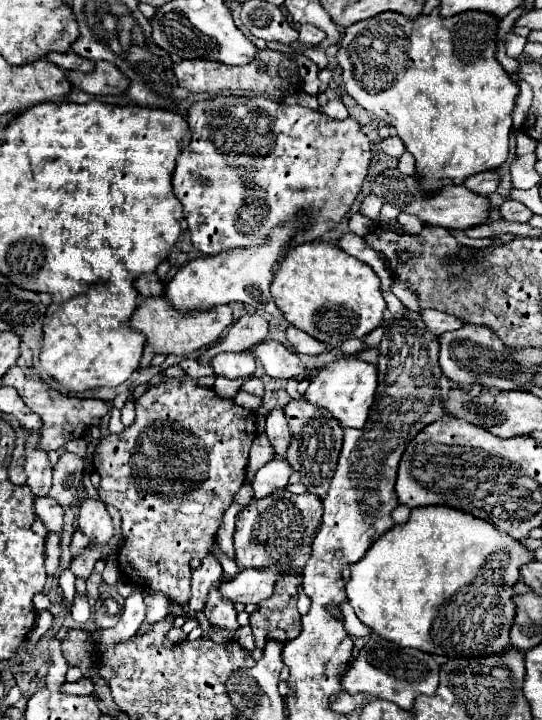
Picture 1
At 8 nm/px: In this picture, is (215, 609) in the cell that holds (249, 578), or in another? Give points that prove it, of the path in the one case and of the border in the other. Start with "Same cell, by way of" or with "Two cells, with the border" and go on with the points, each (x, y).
Two cells, with the border (233, 576), (232, 580), (225, 580), (225, 582), (223, 582), (219, 586), (218, 590), (226, 599), (231, 599), (235, 604)

